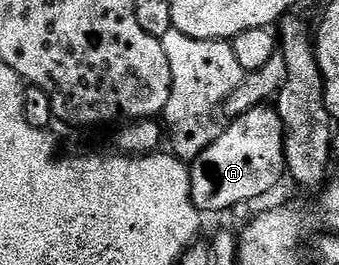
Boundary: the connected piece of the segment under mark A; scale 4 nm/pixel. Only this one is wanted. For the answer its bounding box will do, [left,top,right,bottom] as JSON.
[190,104,285,214]

